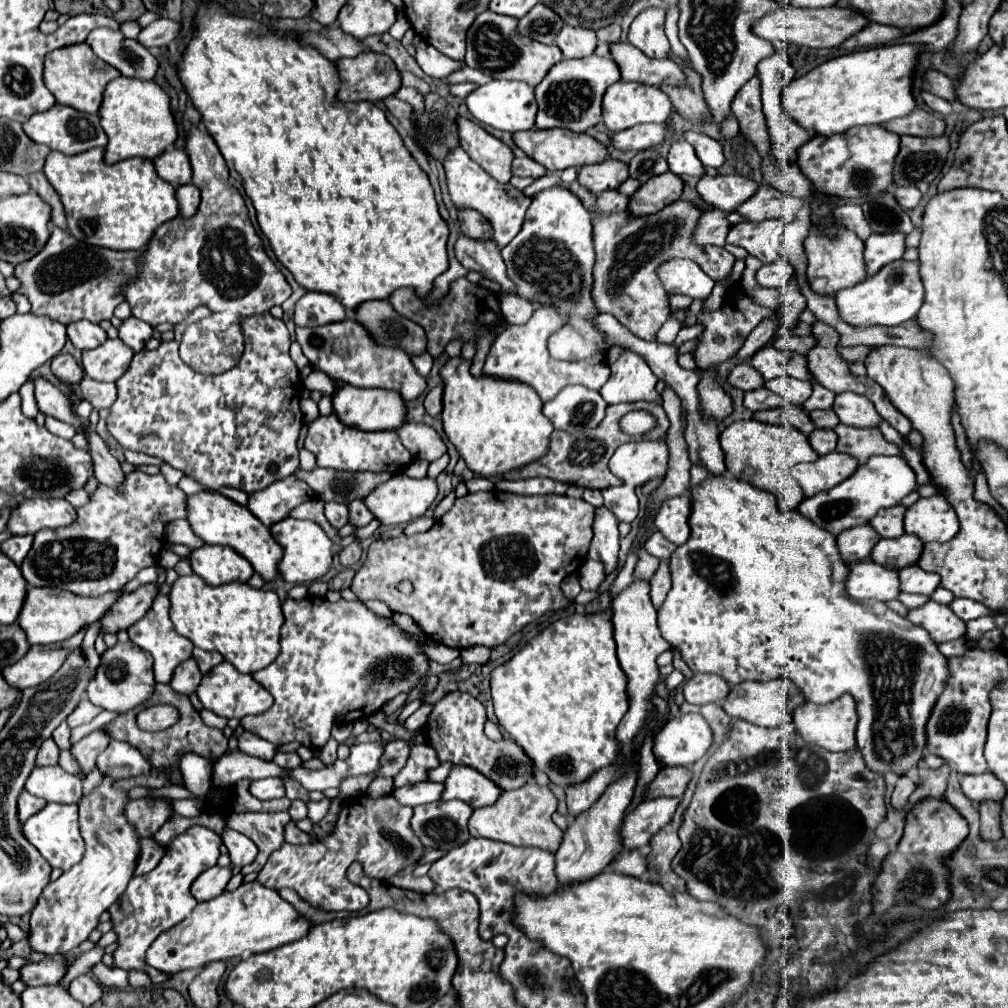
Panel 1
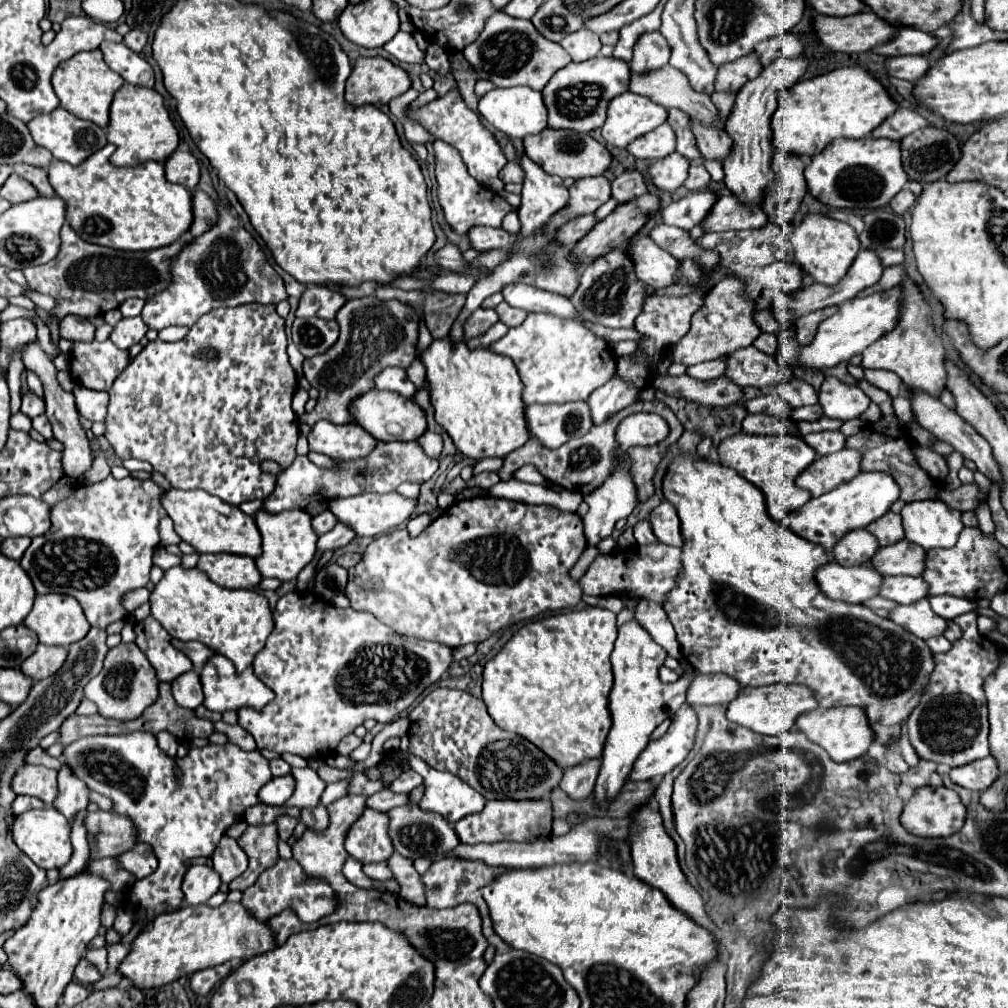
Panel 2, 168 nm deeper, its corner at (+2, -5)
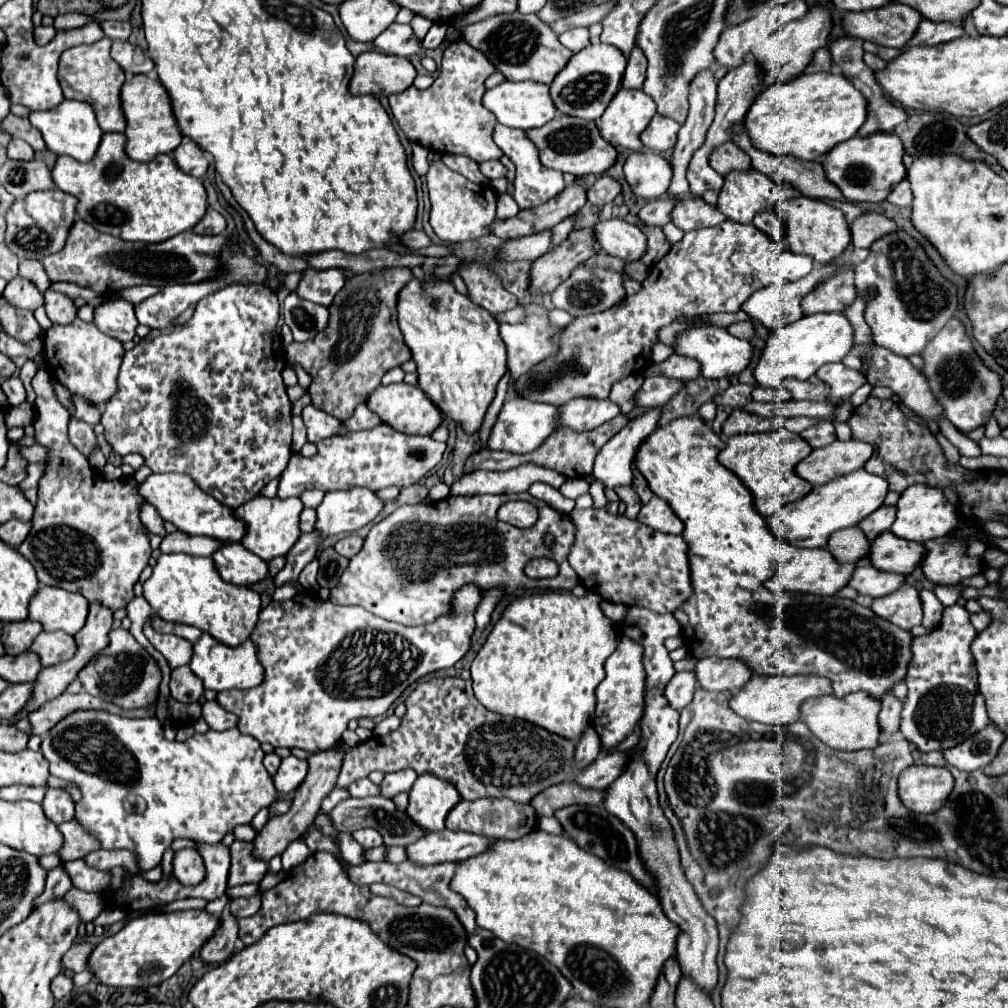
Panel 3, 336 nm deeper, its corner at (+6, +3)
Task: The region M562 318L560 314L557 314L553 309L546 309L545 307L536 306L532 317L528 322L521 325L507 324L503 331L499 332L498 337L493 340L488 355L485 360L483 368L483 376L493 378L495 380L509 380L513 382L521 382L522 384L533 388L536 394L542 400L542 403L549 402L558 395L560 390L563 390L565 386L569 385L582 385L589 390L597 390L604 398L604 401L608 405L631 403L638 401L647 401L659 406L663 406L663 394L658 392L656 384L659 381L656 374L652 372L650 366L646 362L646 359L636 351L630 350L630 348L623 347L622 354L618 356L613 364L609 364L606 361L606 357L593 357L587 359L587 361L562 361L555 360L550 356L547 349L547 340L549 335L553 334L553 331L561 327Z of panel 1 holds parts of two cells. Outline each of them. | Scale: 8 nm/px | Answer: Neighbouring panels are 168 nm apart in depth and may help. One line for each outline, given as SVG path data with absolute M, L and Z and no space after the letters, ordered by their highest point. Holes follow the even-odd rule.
M536 306L532 317L521 325L507 324L493 340L483 368L483 376L495 380L521 382L533 388L542 400L549 402L560 390L569 385L582 385L589 390L600 391L610 379L611 370L606 357L593 357L587 361L562 361L550 356L547 340L553 331L561 327L562 318L553 309Z
M623 347L622 354L609 368L610 379L599 391L608 405L647 401L663 406L663 394L656 388L659 378L636 351Z

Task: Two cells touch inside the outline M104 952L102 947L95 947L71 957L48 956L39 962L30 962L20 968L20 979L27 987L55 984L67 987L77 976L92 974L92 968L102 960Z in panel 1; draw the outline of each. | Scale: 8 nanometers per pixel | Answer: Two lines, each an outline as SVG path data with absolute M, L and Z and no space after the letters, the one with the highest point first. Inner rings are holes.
M95 947L92 950L76 954L76 958L68 967L67 974L64 979L61 980L59 985L67 987L72 979L81 976L81 974L92 974L92 968L98 962L100 962L105 955L105 950L101 947Z
M76 956L47 957L39 962L30 962L19 969L20 979L27 987L59 984L67 974L68 967Z

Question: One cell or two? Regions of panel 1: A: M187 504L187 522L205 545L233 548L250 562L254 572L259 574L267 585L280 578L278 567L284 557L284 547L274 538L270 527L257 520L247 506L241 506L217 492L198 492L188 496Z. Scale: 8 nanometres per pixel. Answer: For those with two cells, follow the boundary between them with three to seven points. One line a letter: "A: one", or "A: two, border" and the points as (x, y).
A: one

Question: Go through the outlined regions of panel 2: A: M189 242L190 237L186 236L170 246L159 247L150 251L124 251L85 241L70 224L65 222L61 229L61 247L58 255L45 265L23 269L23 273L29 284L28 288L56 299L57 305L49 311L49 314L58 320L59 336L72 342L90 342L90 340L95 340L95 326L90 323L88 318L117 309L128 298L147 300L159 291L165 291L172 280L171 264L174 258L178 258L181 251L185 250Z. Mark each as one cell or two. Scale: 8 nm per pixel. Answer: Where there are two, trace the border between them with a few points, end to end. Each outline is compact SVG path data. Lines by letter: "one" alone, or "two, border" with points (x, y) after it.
A: two, border (87, 318), (69, 313), (63, 315), (58, 320)

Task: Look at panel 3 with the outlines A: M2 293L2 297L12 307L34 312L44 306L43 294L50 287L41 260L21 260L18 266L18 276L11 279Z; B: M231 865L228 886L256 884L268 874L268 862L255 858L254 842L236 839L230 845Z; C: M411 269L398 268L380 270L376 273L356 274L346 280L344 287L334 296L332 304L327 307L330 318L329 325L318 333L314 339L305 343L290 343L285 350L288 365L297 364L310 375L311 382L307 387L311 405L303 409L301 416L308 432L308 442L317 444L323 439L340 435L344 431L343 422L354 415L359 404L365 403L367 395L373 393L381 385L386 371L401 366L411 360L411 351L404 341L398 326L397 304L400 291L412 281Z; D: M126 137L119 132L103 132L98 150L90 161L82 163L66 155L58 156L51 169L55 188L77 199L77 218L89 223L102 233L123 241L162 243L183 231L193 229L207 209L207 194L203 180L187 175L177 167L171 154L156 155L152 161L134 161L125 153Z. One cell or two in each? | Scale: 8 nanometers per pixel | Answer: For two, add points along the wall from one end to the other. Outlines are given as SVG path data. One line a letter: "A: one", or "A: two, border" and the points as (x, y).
A: two, border (18, 276), (28, 279), (42, 294)
B: one
C: two, border (311, 405), (313, 404), (343, 421)
D: one

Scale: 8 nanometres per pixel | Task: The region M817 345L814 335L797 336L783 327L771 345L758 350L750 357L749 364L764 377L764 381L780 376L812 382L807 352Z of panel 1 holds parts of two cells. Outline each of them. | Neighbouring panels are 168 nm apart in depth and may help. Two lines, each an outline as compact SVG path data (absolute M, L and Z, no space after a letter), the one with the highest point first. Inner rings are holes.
M783 327L772 344L782 350L807 355L807 352L817 345L817 339L813 334L801 338L801 336L793 334L793 331Z
M773 344L766 345L753 354L749 364L764 377L764 381L780 376L791 376L796 380L812 382L807 355L782 350Z

